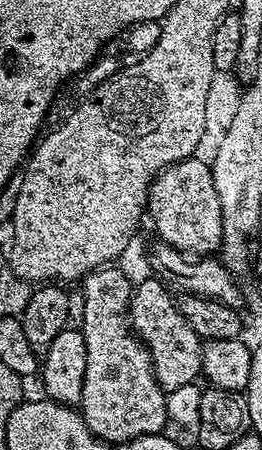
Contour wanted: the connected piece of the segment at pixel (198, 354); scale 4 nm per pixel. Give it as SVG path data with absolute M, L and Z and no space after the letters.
M158 277L150 278L134 284L129 318L132 331L147 346L153 373L166 393L195 383L202 376L204 340L193 333L193 325L189 325L189 321L185 321L185 317L179 312L176 296L167 292L168 284Z

